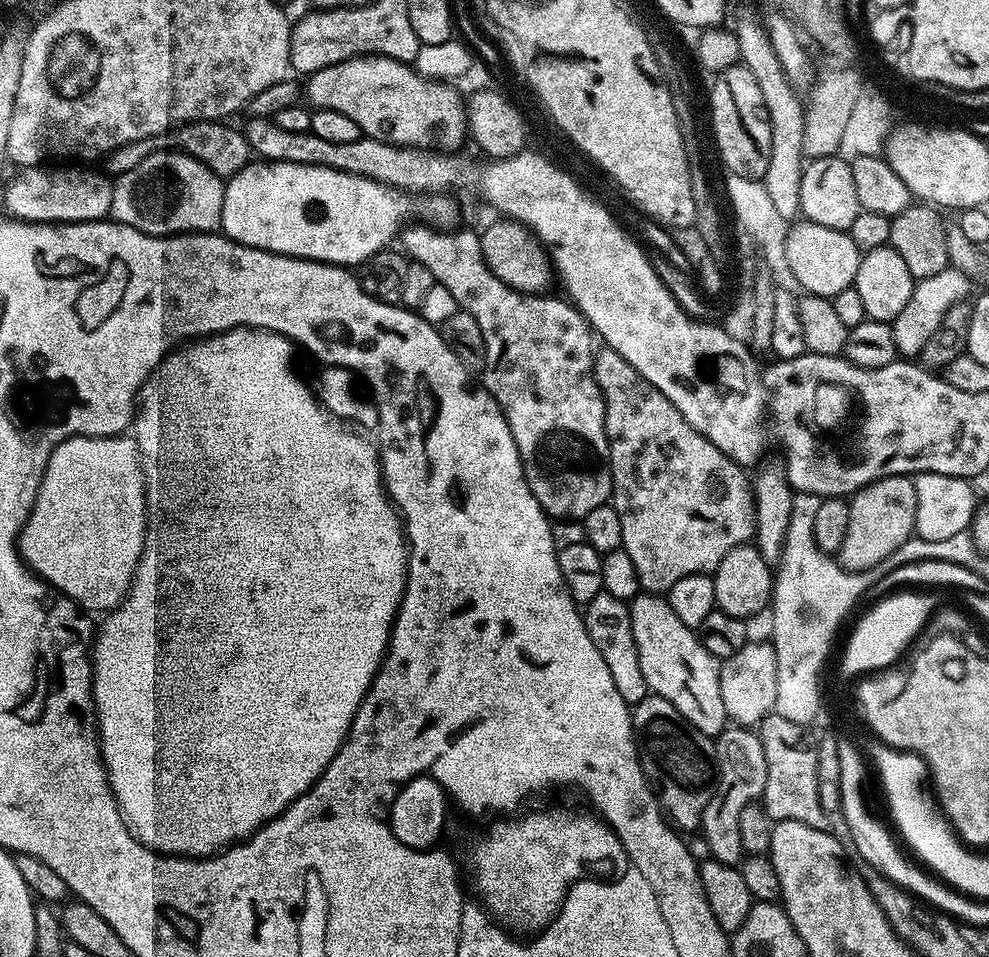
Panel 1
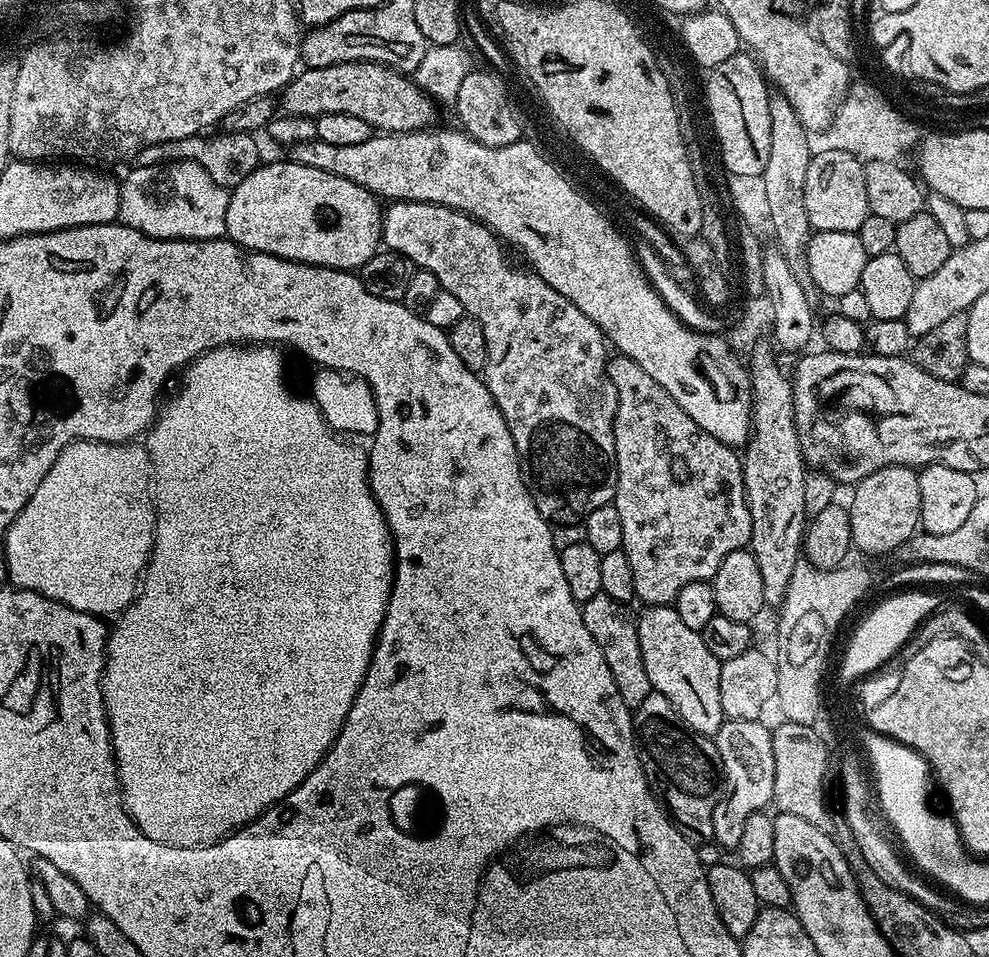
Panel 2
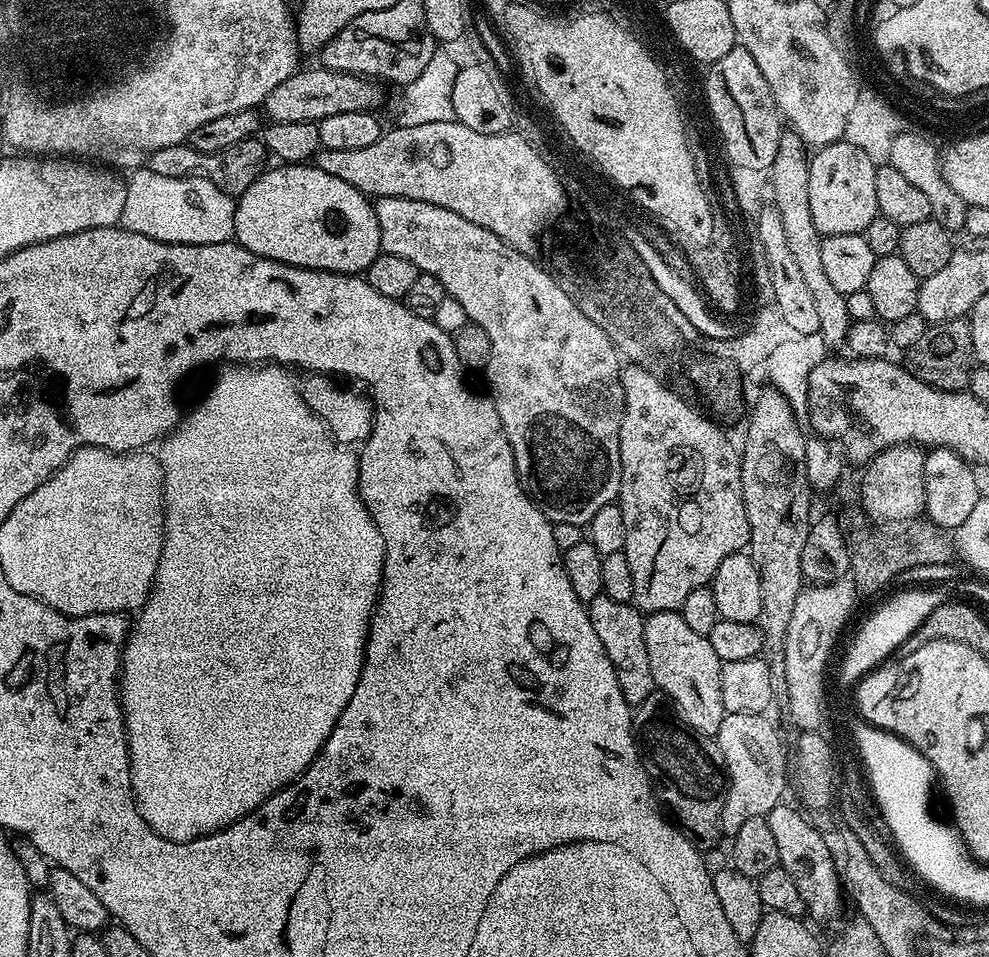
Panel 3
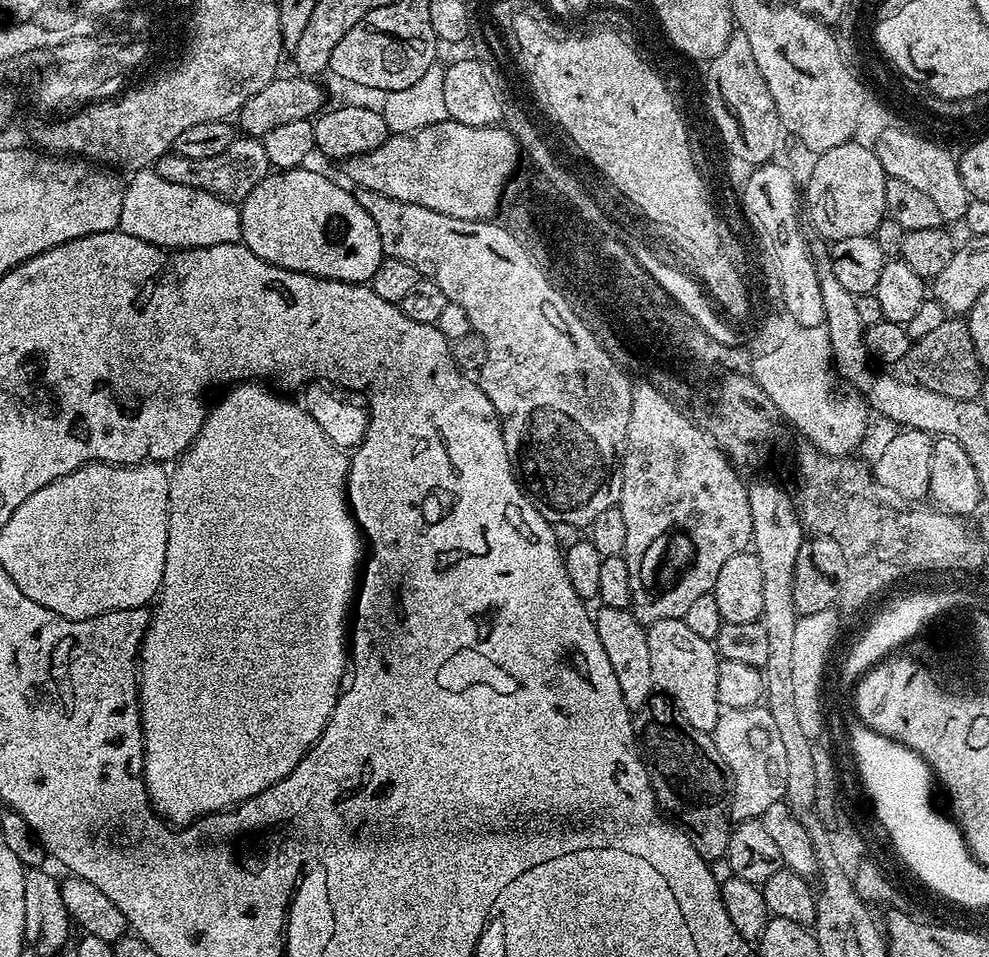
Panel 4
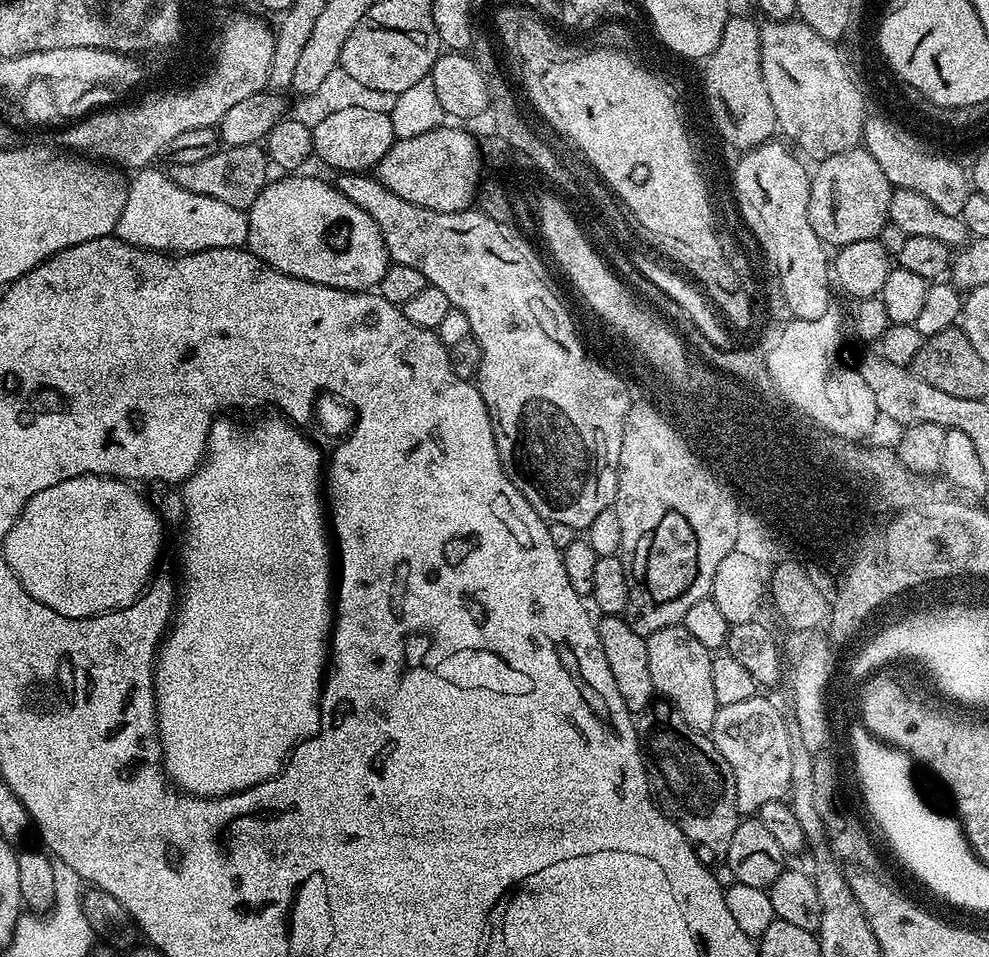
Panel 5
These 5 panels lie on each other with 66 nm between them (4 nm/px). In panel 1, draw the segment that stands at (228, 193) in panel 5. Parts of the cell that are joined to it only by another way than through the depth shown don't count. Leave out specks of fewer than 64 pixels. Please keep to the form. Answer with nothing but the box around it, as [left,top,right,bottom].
[102,120,253,178]

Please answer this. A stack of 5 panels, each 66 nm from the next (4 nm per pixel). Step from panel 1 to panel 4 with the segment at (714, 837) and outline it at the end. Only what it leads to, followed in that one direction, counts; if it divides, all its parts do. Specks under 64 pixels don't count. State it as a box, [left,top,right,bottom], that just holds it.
[710,707,787,821]

